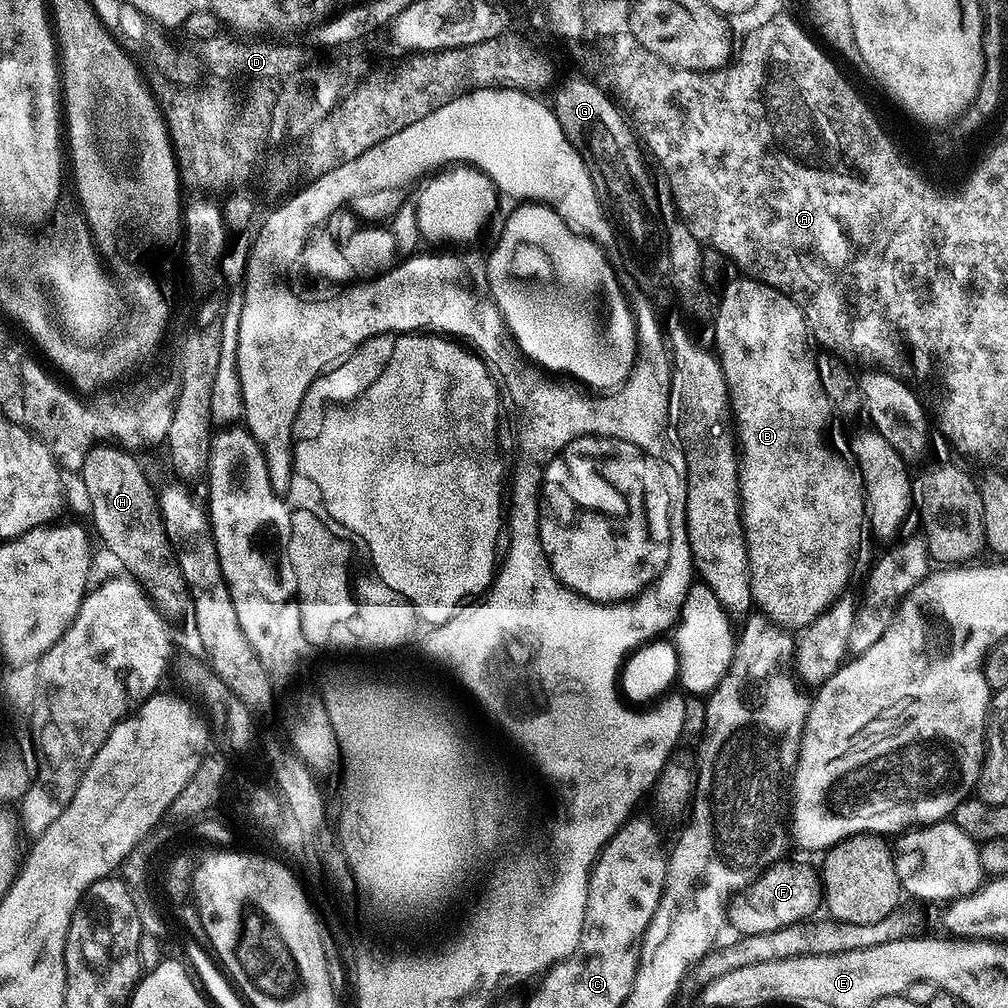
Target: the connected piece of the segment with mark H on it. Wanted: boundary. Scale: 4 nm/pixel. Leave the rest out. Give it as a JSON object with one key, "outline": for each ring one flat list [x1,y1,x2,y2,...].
{"outline":[[108,442,97,443,86,454,78,479,84,483,88,500,92,503,91,527,94,532,96,527,109,554,116,556,127,575,139,581,152,603,165,617,173,618,183,612,185,615,190,608,187,588,170,555,156,500,149,500,147,486,141,479,141,461,137,458,135,460,134,456,131,451]]}

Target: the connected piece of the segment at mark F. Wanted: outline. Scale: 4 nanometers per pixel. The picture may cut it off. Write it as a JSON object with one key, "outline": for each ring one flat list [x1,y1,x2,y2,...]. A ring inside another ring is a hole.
{"outline":[[781,862,768,868,746,890,743,902,739,906,734,904,729,907,727,923,730,928,735,929,737,935,749,936,781,931,782,926,794,924,806,917,809,919,814,914,812,912,816,908,819,909,822,902,822,886,817,873,813,869,799,870,788,863]]}

